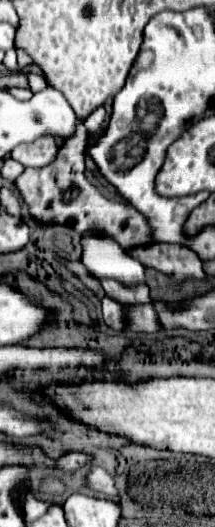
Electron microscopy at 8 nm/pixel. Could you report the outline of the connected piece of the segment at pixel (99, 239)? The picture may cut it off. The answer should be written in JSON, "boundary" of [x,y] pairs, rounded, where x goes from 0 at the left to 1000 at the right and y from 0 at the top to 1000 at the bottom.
{"boundary":[[[405,436],[377,448],[386,501],[442,528],[535,528],[572,539],[674,535],[665,501],[619,490],[526,448],[479,436]]]}

